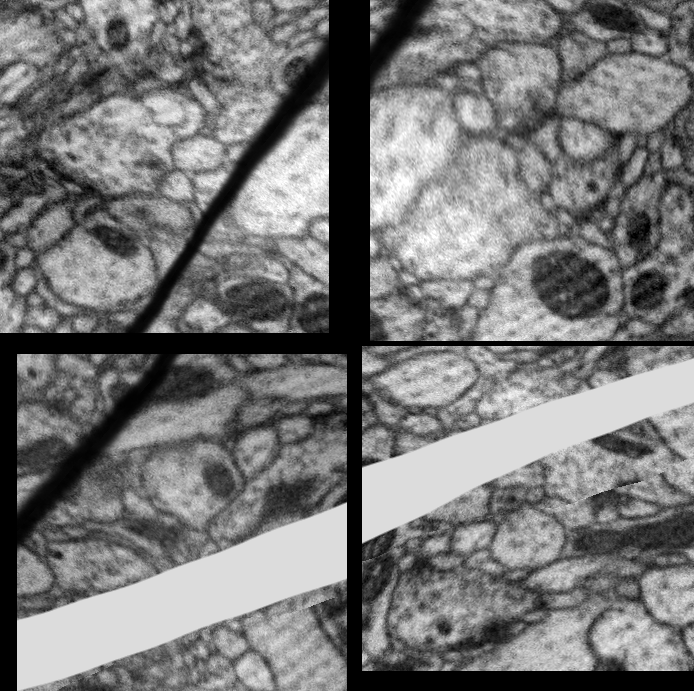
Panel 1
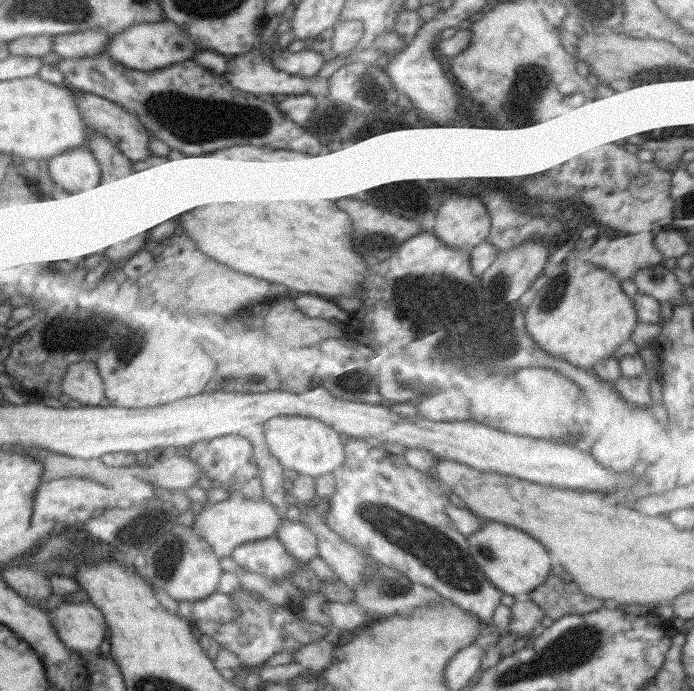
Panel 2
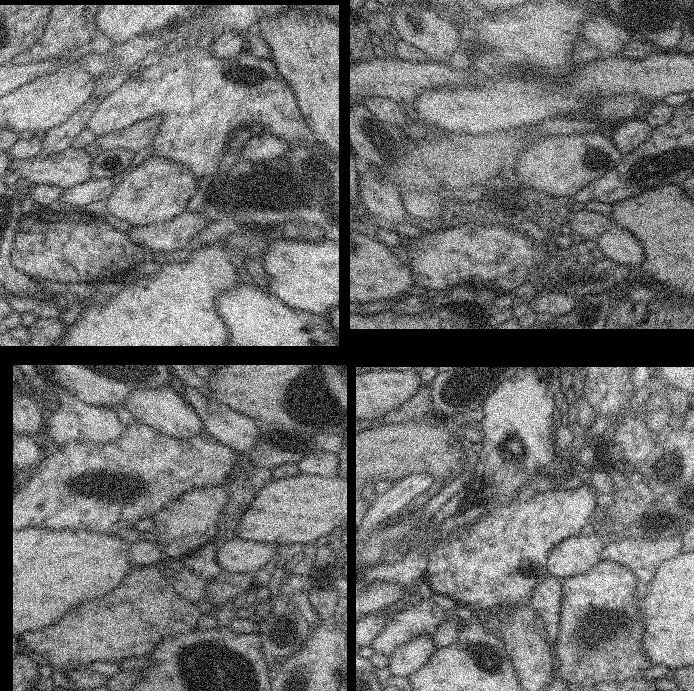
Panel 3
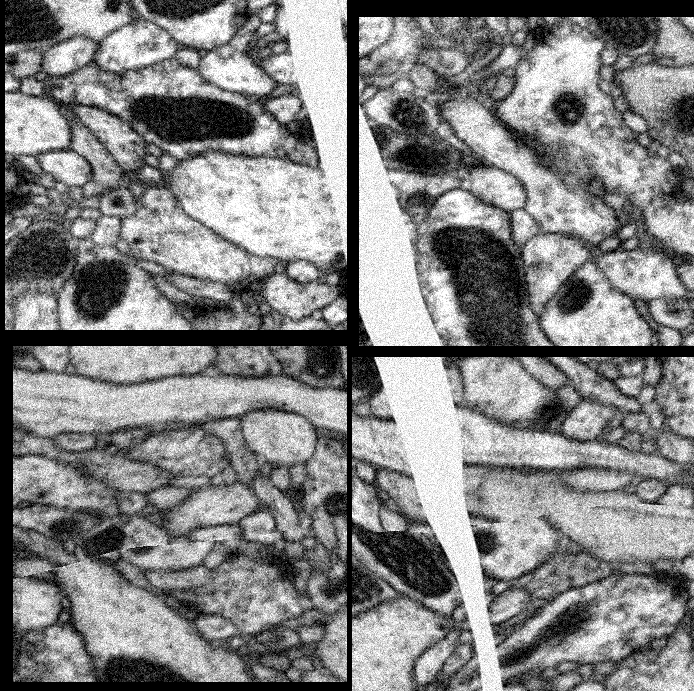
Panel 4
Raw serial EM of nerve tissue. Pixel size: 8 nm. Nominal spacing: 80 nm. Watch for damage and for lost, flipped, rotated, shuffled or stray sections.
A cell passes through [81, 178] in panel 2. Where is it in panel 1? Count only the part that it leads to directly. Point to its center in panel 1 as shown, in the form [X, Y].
[585, 141]

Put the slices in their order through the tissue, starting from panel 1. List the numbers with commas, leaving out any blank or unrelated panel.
1, 3, 4, 2

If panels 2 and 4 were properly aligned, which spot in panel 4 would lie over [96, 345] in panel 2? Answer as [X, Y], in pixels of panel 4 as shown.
[58, 280]

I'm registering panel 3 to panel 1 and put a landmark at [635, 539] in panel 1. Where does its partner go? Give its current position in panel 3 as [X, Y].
[261, 191]

